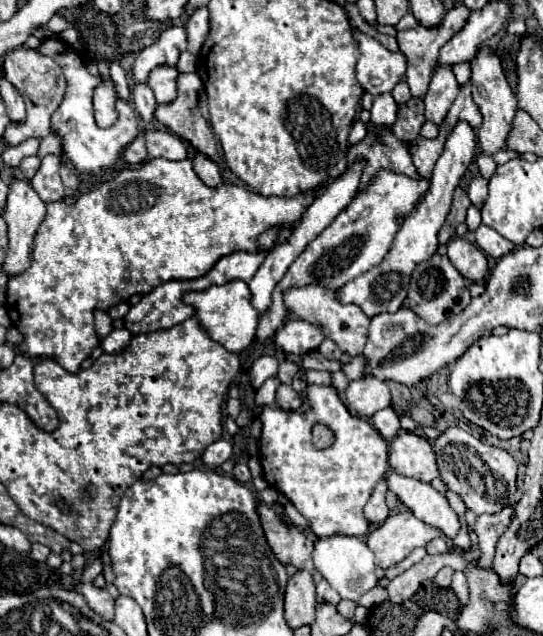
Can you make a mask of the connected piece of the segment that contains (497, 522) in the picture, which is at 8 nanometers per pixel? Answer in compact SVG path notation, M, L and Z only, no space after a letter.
M513 507L503 509L501 513L477 517L473 531L479 537L479 549L481 549L481 555L475 563L479 569L489 569L493 561L493 549L495 549L497 537L501 537L501 533L505 531L505 525L509 525L509 517L513 517Z

